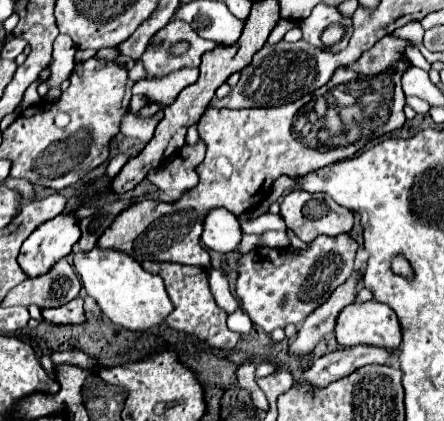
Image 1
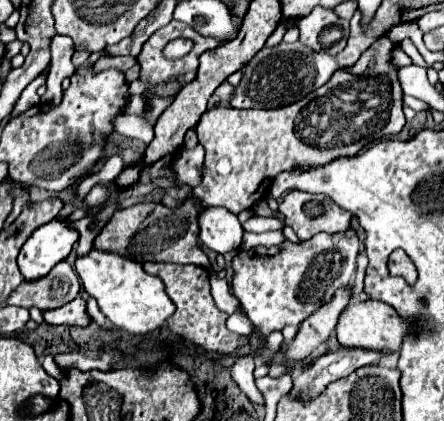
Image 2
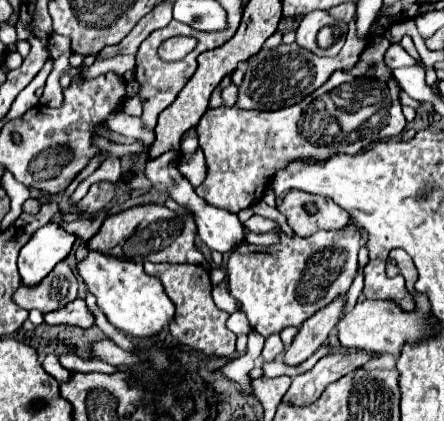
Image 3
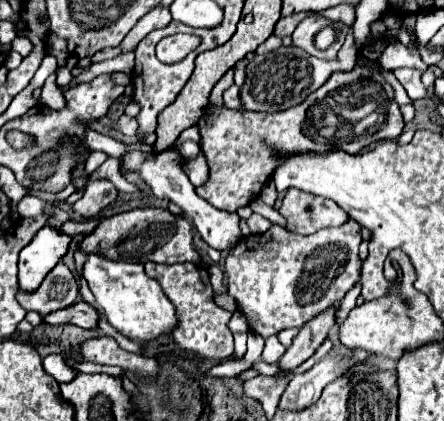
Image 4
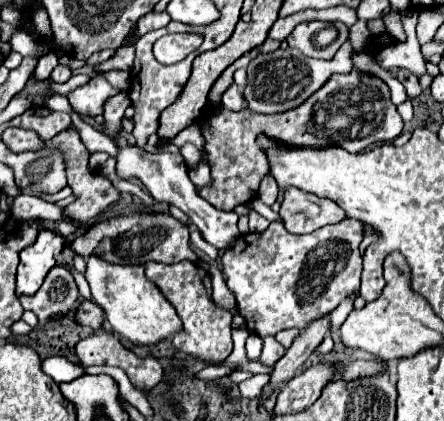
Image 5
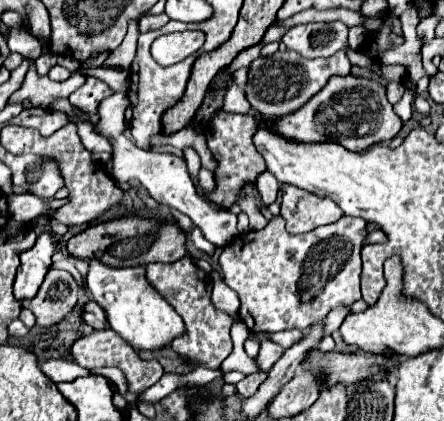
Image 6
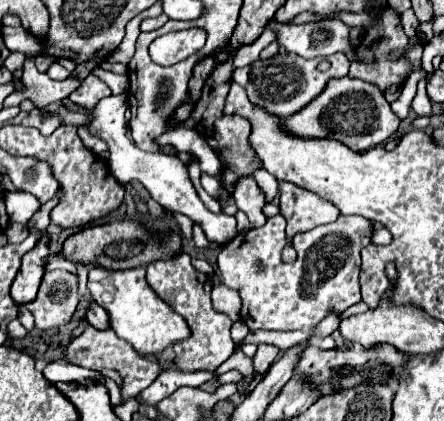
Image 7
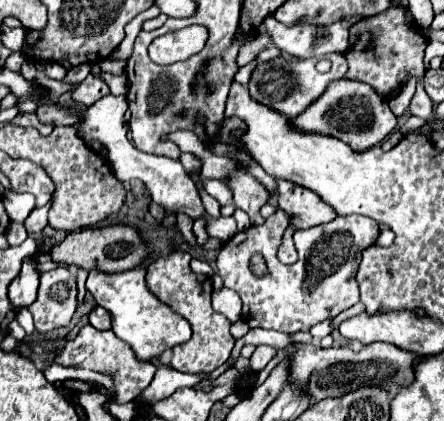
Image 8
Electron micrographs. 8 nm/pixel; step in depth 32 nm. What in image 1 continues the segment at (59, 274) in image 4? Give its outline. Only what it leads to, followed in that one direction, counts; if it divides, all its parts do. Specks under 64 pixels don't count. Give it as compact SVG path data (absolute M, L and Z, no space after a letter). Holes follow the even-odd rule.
M62 258L46 274L30 278L12 288L12 292L8 292L8 296L4 298L4 304L6 306L36 304L38 308L56 308L76 298L80 288L82 284L78 274L74 272L72 264L66 258Z

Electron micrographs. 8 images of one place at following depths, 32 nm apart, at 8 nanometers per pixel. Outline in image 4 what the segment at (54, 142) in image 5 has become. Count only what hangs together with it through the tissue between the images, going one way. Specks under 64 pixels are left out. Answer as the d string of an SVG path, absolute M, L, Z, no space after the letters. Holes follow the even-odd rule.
M84 164L78 170L74 170L72 182L76 184L76 188L84 188L84 196L72 208L74 208L76 216L86 218L86 220L98 216L118 196L118 190L114 188L112 182L90 180L88 176L84 176Z

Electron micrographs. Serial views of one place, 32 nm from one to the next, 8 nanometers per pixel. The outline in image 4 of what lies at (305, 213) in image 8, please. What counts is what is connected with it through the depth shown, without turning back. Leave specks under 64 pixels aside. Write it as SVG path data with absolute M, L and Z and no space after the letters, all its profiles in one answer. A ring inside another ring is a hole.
M296 188L286 192L280 214L286 218L288 230L300 236L308 236L320 228L338 226L348 220L348 214L336 202L300 192Z

